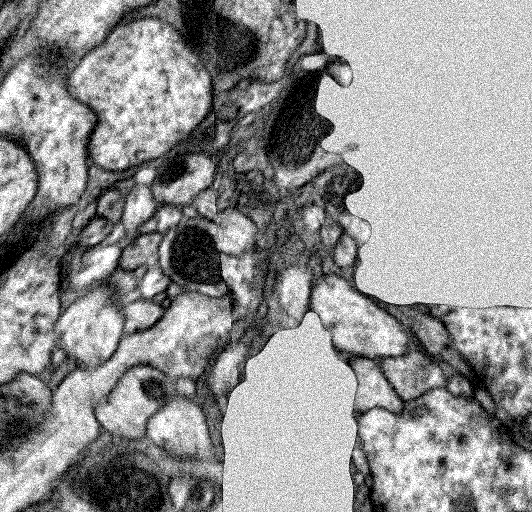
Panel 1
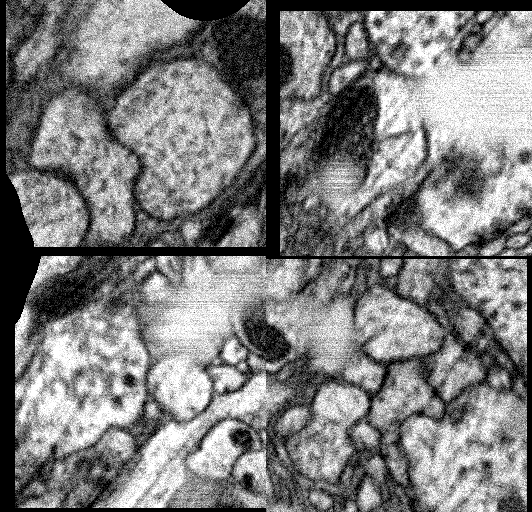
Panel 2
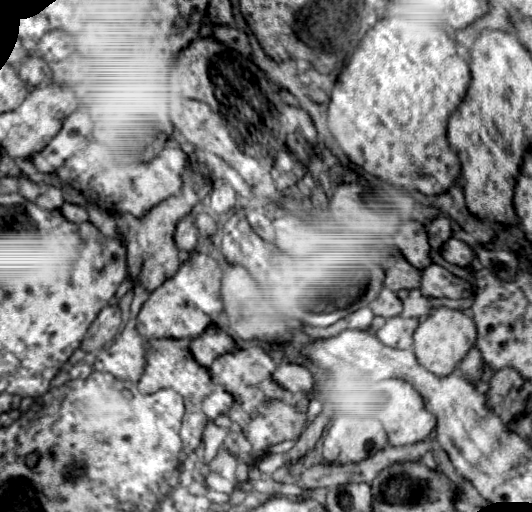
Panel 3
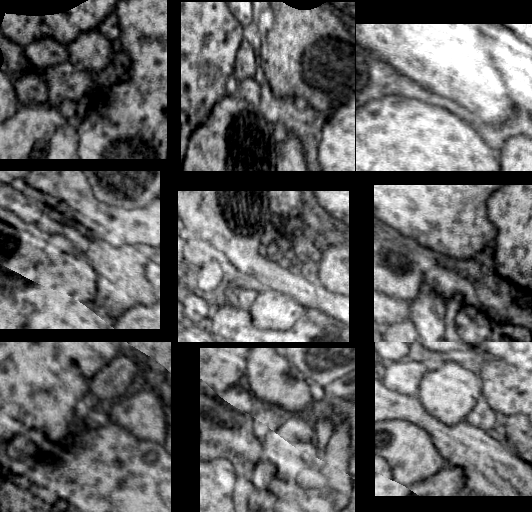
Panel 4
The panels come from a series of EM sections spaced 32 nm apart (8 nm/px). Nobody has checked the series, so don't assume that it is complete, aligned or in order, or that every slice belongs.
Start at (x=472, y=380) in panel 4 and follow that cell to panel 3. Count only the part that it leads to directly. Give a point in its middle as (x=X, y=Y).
(x=443, y=341)

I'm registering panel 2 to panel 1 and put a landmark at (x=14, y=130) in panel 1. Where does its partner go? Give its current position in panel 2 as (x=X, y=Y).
(x=61, y=169)

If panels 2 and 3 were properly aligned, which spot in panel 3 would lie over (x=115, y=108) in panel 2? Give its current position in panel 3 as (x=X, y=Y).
(x=459, y=57)

